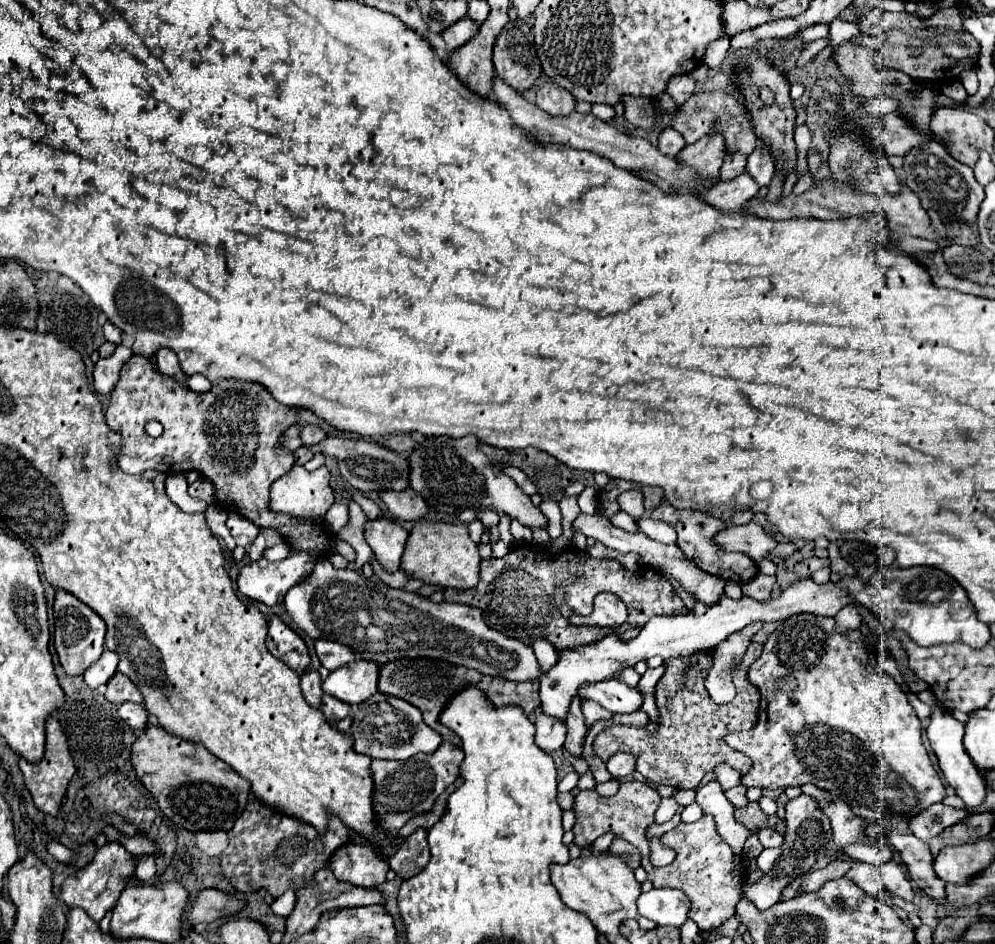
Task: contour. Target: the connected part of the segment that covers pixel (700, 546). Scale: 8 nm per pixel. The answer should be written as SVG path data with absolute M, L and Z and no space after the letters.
M661 504L659 508L655 508L651 518L663 520L663 522L667 522L667 524L671 524L675 528L675 532L679 534L677 546L701 570L705 570L705 572L709 572L713 576L737 582L737 584L745 584L747 580L751 580L757 574L757 566L749 556L745 556L741 552L725 552L719 544L713 544L713 536L717 536L717 532L727 528L727 524L723 520L713 518L711 514L705 514L705 512L699 512L699 510L677 510L671 504Z

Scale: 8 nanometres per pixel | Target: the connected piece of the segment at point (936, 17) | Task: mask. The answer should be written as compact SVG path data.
M953 6L953 8L945 8L945 10L935 12L929 20L923 20L923 26L933 28L933 30L939 30L937 26L943 26L943 28L949 28L959 34L959 32L965 32L963 22L965 22L965 16L963 16L961 8Z

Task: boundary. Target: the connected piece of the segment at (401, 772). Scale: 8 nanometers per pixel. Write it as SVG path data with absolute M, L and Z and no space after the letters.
M443 742L433 754L417 754L409 760L373 760L373 804L375 812L379 814L381 828L391 834L397 834L397 830L401 830L411 816L431 810L437 796L457 780L461 760L463 750L453 746L451 742Z

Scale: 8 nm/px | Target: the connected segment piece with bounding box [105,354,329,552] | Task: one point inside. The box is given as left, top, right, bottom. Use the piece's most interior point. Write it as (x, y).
(232, 434)

